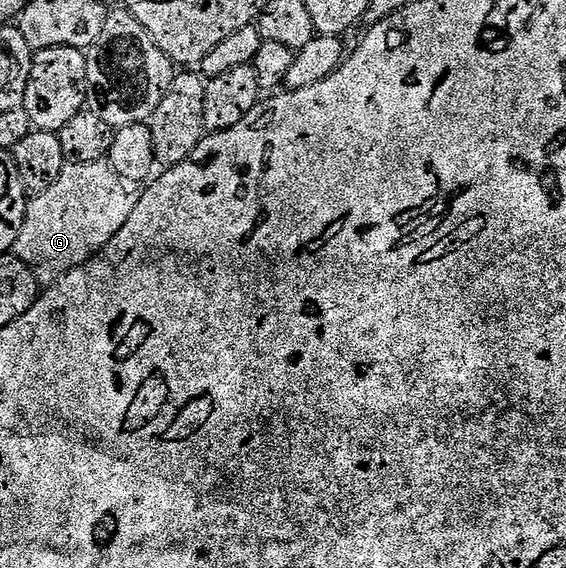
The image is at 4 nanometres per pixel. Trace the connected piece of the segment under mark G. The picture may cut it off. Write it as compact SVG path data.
M80 158L75 162L65 163L60 175L37 192L40 193L36 197L33 195L28 201L28 209L22 222L22 234L18 238L16 248L23 259L34 265L36 279L50 282L71 268L83 264L85 260L91 260L95 253L108 245L110 238L114 238L114 234L118 234L118 230L126 226L126 218L134 214L134 206L138 206L140 201L141 189L137 181L118 174L107 159Z

